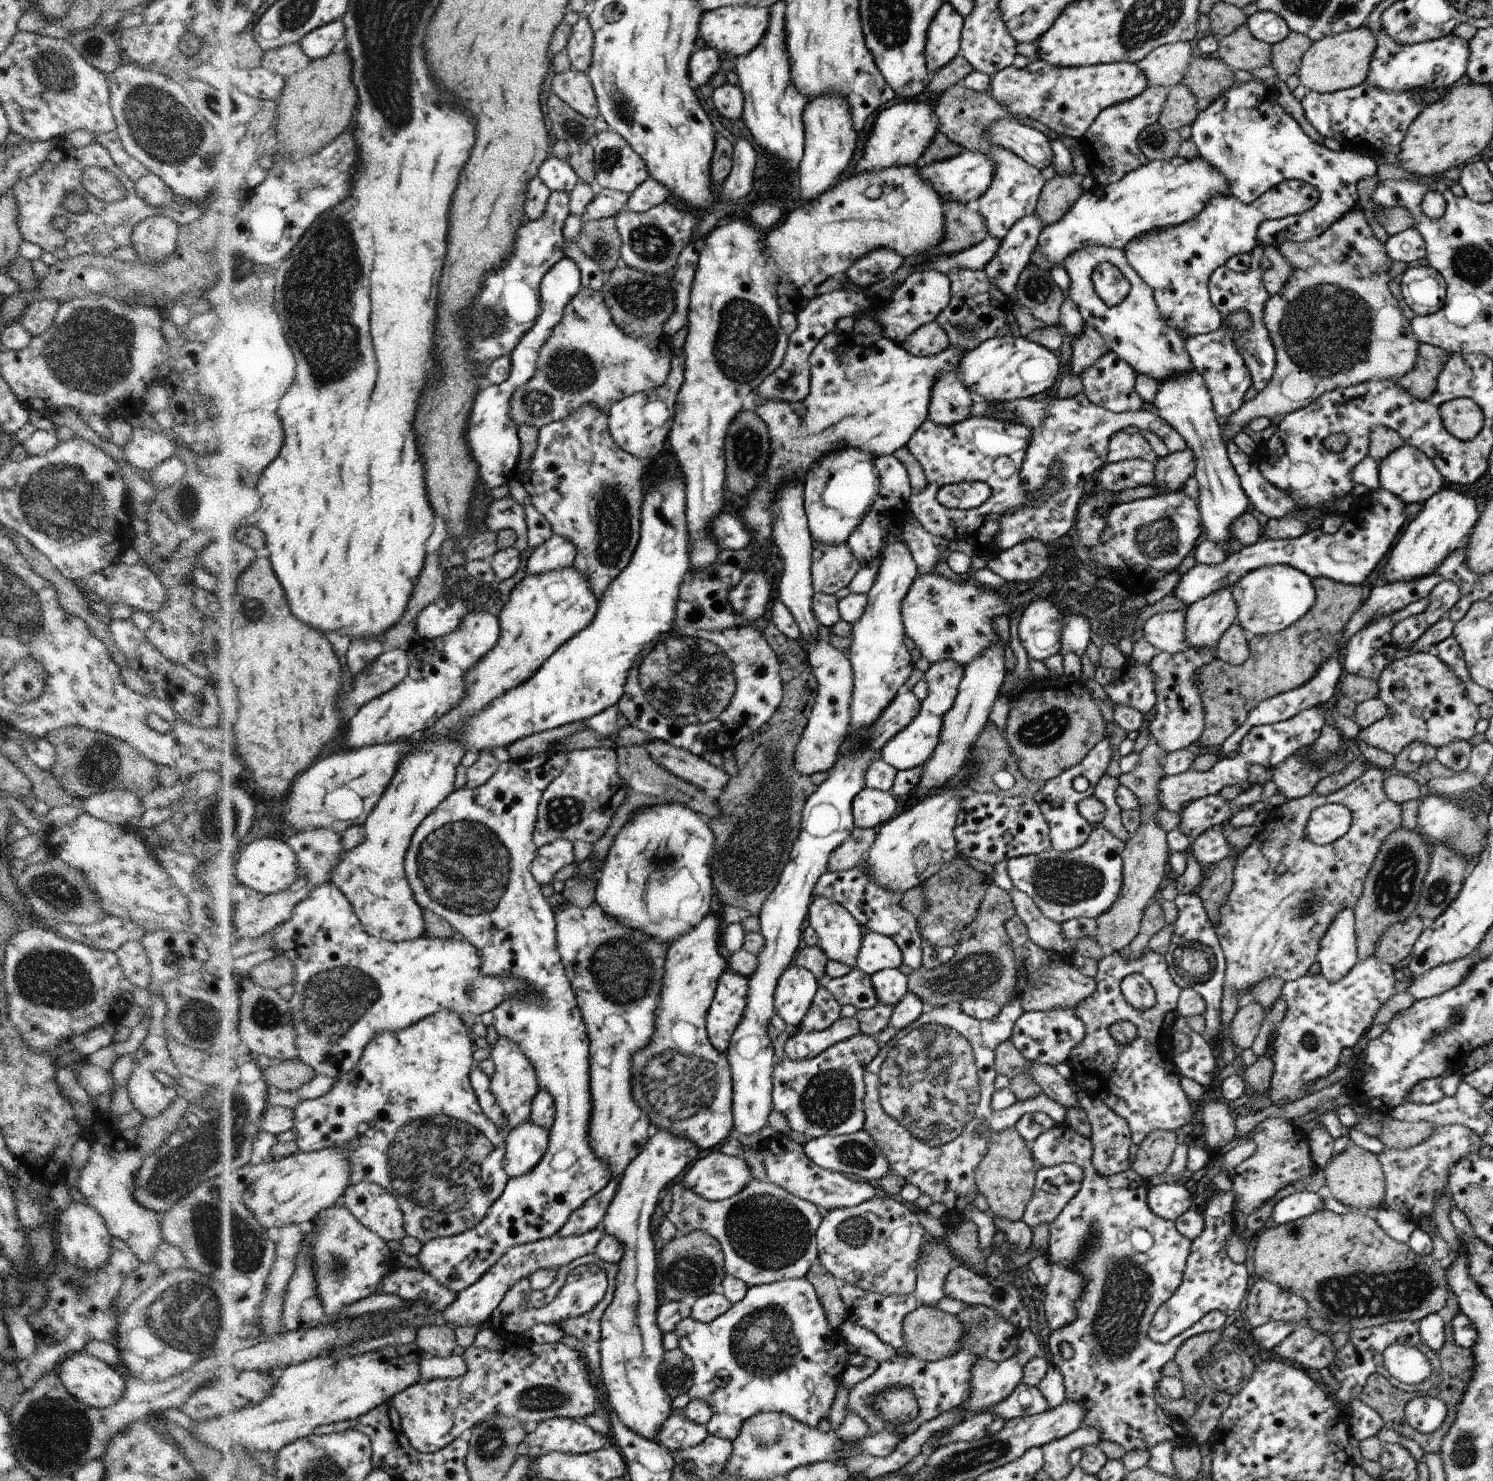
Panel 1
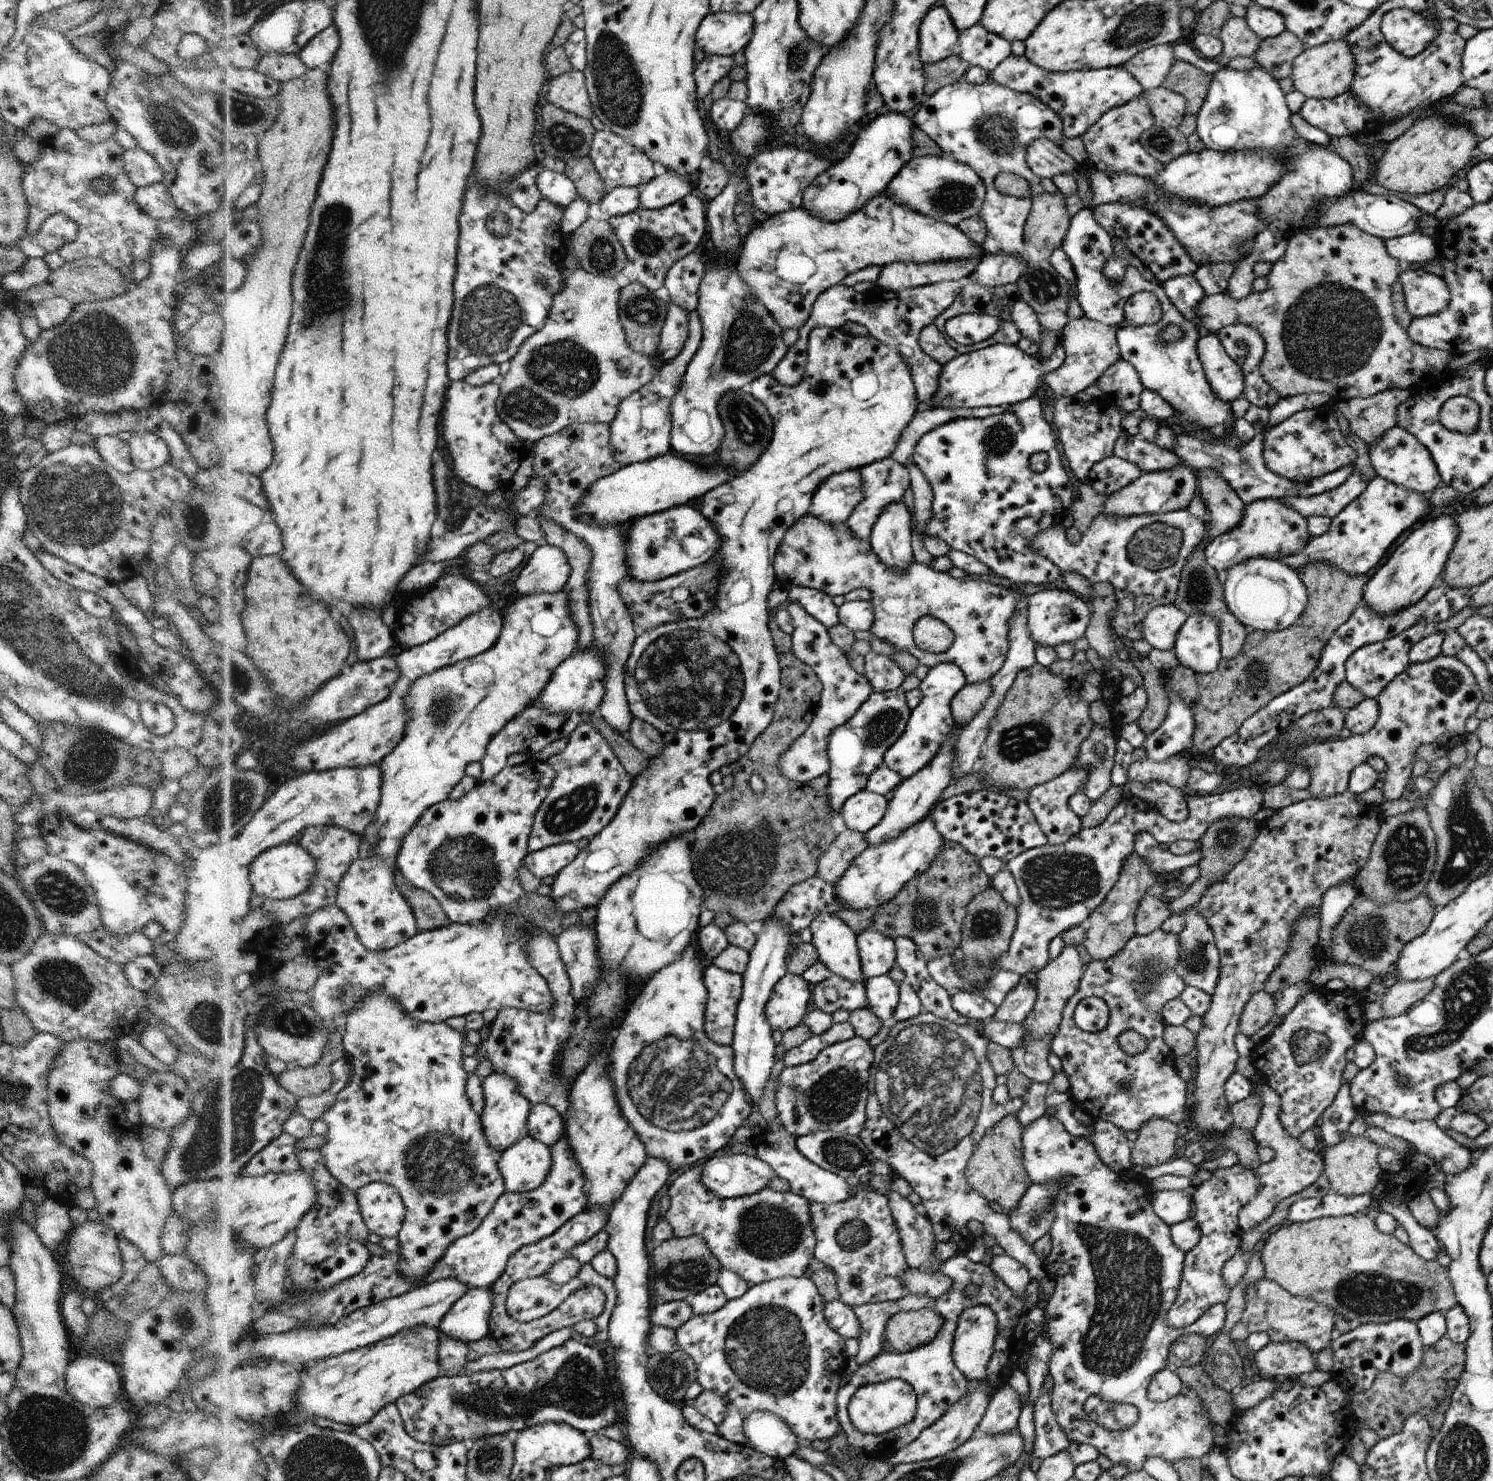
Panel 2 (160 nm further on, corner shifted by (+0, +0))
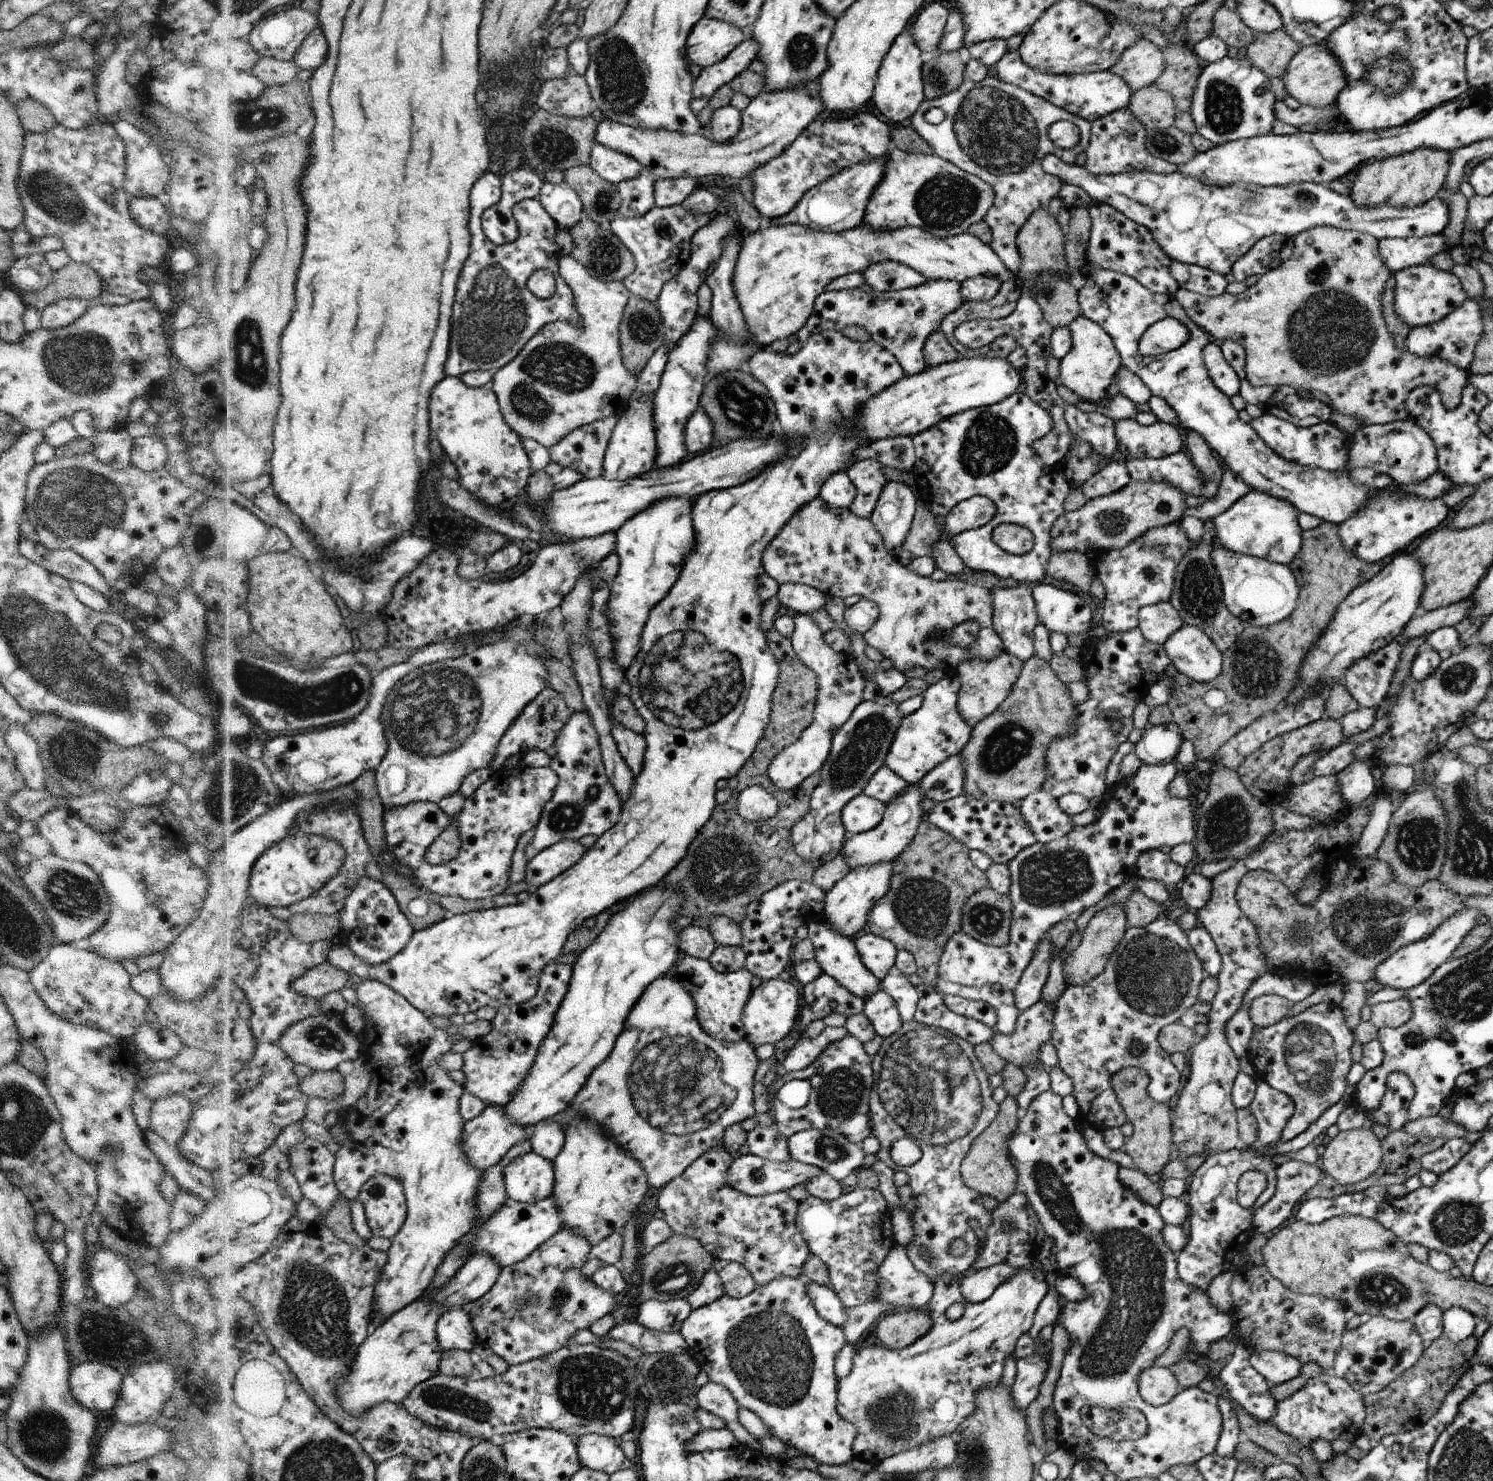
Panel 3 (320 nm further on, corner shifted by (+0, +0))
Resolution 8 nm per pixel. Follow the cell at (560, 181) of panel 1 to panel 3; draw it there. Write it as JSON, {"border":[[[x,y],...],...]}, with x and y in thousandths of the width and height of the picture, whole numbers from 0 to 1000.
{"border":[[[364,122],[360,134],[375,154],[380,156],[389,149],[390,136],[378,122],[374,124]]]}

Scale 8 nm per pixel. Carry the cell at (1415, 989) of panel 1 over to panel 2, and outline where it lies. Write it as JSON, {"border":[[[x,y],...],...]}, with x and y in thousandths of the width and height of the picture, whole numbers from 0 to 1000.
{"border":[[[938,661],[932,665],[926,673],[925,681],[927,687],[940,685],[948,677],[952,676],[959,668],[960,661],[953,662],[941,662]]]}

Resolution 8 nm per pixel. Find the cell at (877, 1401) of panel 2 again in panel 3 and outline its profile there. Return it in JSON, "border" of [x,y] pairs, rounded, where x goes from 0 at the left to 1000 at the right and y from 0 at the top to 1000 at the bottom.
{"border":[[[522,862],[518,864],[514,868],[507,868],[502,874],[498,875],[497,876],[492,877],[485,873],[478,879],[465,884],[457,893],[455,900],[461,907],[461,913],[462,913],[462,915],[465,916],[466,920],[470,922],[470,925],[473,926],[475,929],[475,932],[487,936],[496,950],[503,952],[511,959],[511,961],[515,966],[516,970],[522,972],[525,975],[533,979],[536,979],[539,983],[544,983],[549,989],[566,989],[573,984],[571,974],[573,972],[574,964],[570,960],[567,960],[567,958],[565,958],[560,952],[560,935],[561,935],[561,932],[560,932],[560,928],[559,928],[559,917],[560,917],[560,913],[561,913],[565,907],[567,907],[564,897],[564,896],[561,896],[559,893],[551,891],[550,888],[548,887],[541,874],[541,864],[535,862]]]}

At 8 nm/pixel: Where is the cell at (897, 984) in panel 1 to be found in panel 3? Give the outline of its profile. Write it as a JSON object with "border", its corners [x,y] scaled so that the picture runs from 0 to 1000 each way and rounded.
{"border":[[[589,668],[584,673],[581,674],[577,684],[585,691],[587,700],[591,702],[597,700],[605,691],[601,677],[596,674],[595,671],[593,671],[593,669]]]}

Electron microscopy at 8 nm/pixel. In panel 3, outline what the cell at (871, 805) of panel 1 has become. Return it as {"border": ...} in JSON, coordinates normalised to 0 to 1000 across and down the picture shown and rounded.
{"border":[[[579,535],[572,538],[565,546],[564,555],[569,564],[579,562],[592,554],[593,542],[580,537]]]}

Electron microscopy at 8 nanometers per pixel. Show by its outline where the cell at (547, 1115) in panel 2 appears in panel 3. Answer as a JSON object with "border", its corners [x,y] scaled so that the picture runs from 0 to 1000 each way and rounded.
{"border":[[[372,755],[362,757],[354,762],[356,778],[363,782],[371,785],[376,778],[378,772],[378,766]]]}

